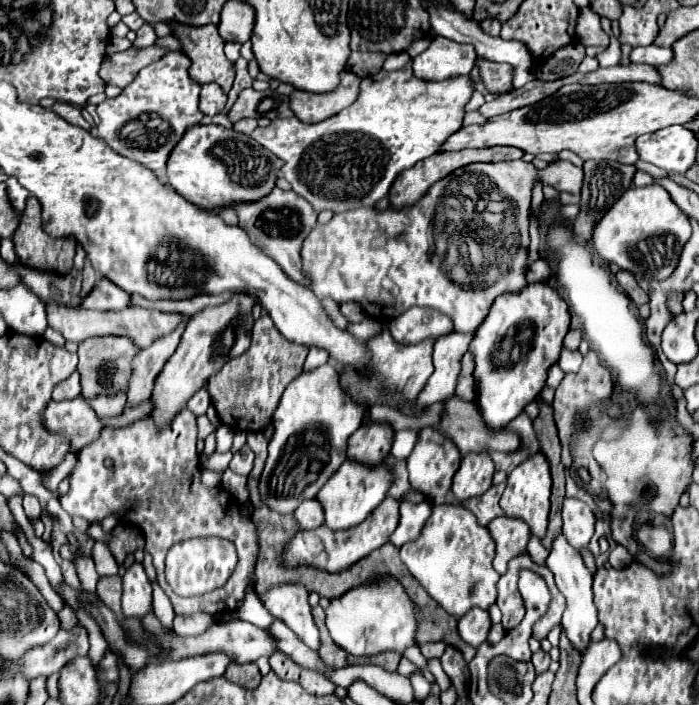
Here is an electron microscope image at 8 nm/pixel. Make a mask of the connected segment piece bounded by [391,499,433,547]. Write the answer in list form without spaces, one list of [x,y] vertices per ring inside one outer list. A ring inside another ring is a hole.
[[[401,501],[401,519],[399,519],[399,527],[395,529],[395,533],[391,535],[391,543],[395,543],[397,547],[401,547],[407,541],[413,541],[413,537],[417,537],[425,525],[425,521],[431,515],[431,501],[423,501],[423,503],[411,503],[411,501]]]

